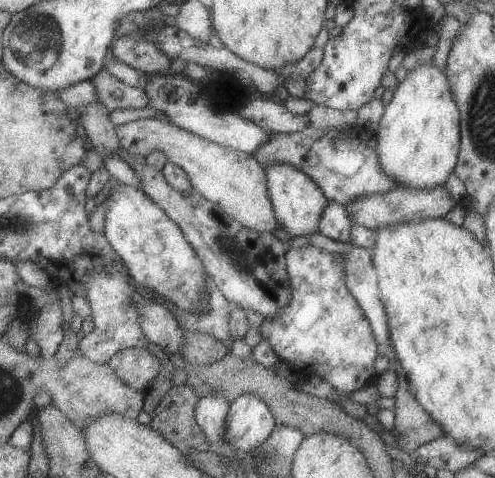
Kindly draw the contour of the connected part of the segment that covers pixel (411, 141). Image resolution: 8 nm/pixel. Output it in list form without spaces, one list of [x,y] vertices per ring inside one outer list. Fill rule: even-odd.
[[[431,61],[419,63],[407,71],[405,79],[395,87],[393,99],[385,105],[377,135],[377,159],[383,171],[395,179],[401,187],[407,189],[431,189],[441,187],[447,181],[447,175],[455,171],[457,155],[461,149],[461,111],[453,101],[447,73],[437,69]]]

